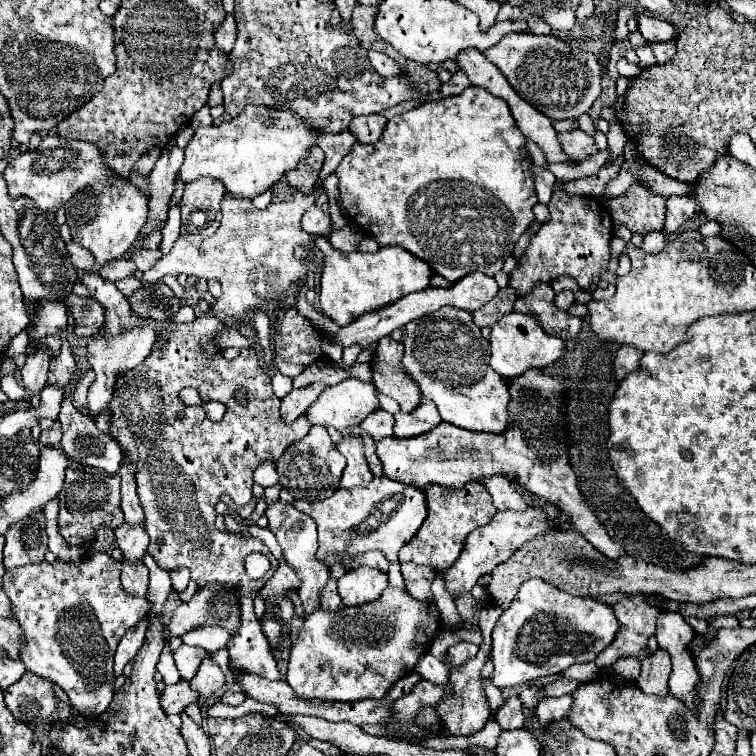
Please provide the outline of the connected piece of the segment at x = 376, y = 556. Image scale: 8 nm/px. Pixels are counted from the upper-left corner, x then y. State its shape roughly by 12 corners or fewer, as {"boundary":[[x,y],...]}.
{"boundary":[[369,551],[357,555],[351,563],[345,563],[347,569],[359,565],[371,565],[387,573],[389,561],[383,553]]}

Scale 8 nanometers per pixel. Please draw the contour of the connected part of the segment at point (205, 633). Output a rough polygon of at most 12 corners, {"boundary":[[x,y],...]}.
{"boundary":[[201,627],[183,635],[183,643],[213,653],[227,645],[229,631]]}

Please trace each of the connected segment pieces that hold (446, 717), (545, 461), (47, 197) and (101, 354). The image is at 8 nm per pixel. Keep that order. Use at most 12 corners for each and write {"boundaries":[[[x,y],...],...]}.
{"boundaries":[[[501,607],[481,611],[475,659],[451,667],[437,711],[451,735],[481,731],[491,717],[479,671],[491,655]],[[563,377],[511,379],[503,435],[441,423],[377,445],[383,475],[463,487],[517,471],[609,559],[569,467]],[[47,135],[7,163],[11,199],[57,211],[109,183],[95,145]],[[149,319],[87,343],[87,415],[109,413],[115,381],[147,359]]]}

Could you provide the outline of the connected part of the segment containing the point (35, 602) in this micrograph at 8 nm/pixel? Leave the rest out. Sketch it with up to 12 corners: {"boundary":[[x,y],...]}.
{"boundary":[[107,553],[3,577],[27,671],[81,715],[147,619]]}

